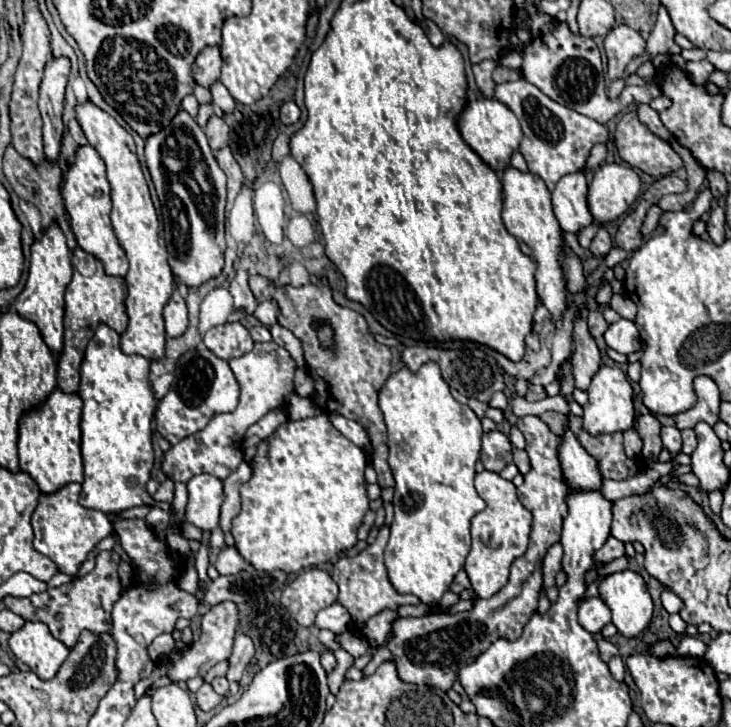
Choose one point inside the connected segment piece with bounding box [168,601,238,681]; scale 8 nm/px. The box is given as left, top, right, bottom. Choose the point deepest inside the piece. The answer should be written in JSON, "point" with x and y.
{"point":[219,625]}

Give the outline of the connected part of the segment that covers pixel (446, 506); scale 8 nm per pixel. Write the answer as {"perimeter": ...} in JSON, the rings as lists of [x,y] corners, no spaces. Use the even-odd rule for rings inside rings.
{"perimeter":[[[426,363],[412,375],[406,367],[388,377],[380,391],[380,409],[388,425],[388,463],[394,473],[394,521],[390,525],[390,539],[384,551],[384,565],[388,579],[398,593],[416,595],[424,605],[434,607],[450,589],[456,573],[464,567],[470,551],[470,521],[476,513],[486,509],[484,499],[474,489],[474,465],[480,455],[482,427],[476,413],[458,403],[436,363]]]}

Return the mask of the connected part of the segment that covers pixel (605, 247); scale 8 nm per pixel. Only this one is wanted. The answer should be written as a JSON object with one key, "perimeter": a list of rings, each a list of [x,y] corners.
{"perimeter":[[[604,227],[598,229],[598,233],[594,235],[592,243],[590,243],[590,251],[596,255],[596,257],[602,257],[602,255],[608,255],[608,251],[612,249],[612,239],[608,235],[608,231]]]}

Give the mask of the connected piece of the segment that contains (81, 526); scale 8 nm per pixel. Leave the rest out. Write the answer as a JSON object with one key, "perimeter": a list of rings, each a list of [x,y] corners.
{"perimeter":[[[68,483],[60,491],[52,495],[40,495],[38,507],[32,515],[32,527],[34,527],[34,549],[42,555],[50,557],[58,571],[70,577],[78,577],[80,565],[88,557],[88,553],[108,535],[112,535],[112,523],[106,513],[84,509],[78,503],[80,497],[80,483]]]}

